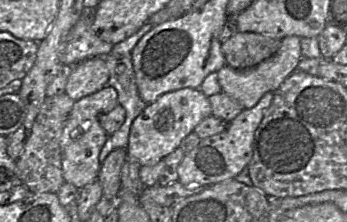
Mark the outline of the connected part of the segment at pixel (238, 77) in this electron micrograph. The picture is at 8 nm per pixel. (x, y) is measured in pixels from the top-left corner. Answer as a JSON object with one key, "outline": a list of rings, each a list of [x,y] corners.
{"outline":[[[289,36],[282,39],[279,50],[270,58],[262,61],[258,65],[238,70],[225,65],[217,71],[217,79],[221,86],[221,92],[236,99],[244,109],[254,107],[259,100],[268,92],[274,92],[281,84],[298,68],[302,59],[301,38]]]}

